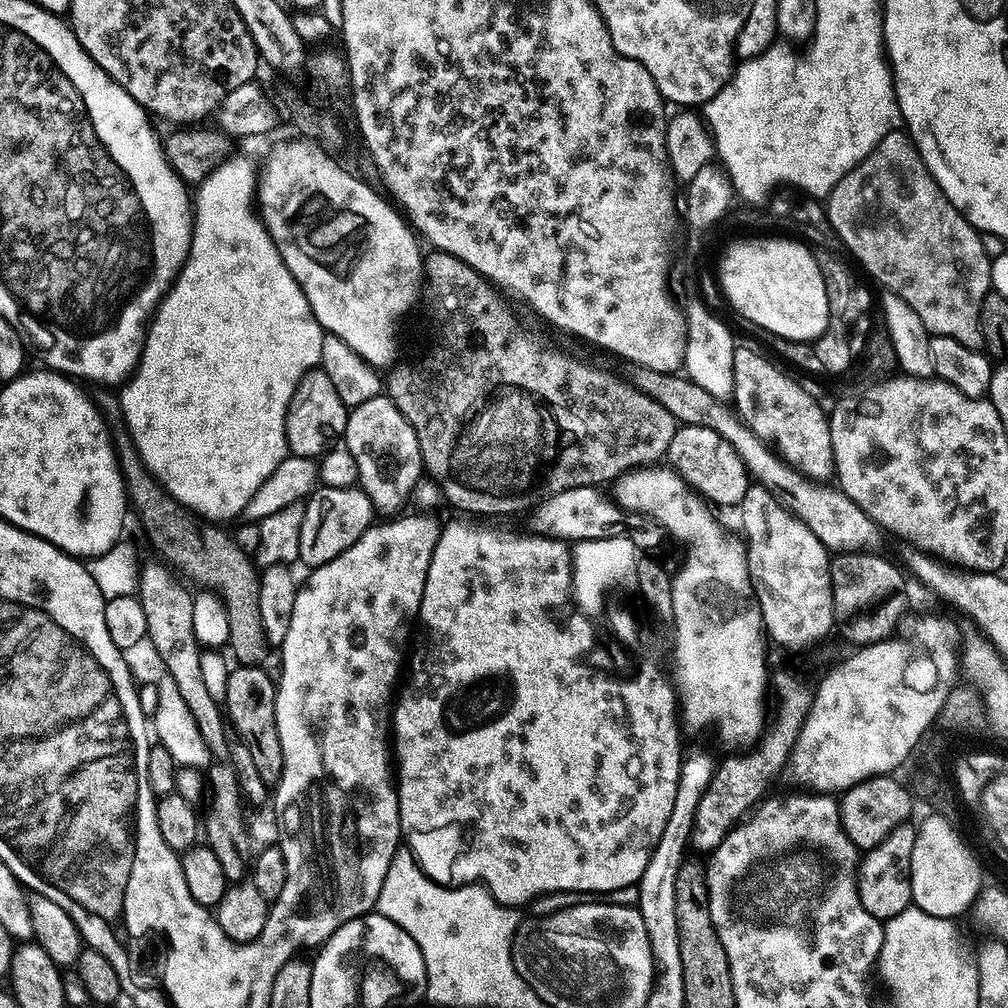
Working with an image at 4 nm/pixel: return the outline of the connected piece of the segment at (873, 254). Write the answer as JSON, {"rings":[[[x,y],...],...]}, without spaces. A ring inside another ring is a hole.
{"rings":[[[897,130],[886,134],[886,138],[882,138],[882,142],[878,142],[878,146],[874,146],[874,150],[870,150],[868,157],[858,167],[849,170],[837,182],[832,193],[826,197],[826,207],[828,209],[828,221],[832,223],[832,228],[835,230],[837,236],[839,236],[841,245],[845,249],[848,247],[852,251],[853,257],[851,256],[851,259],[857,265],[860,263],[874,279],[880,280],[881,289],[892,292],[895,296],[902,298],[909,304],[914,312],[918,314],[918,318],[926,321],[929,333],[947,334],[955,338],[958,342],[962,342],[962,346],[966,346],[967,348],[977,350],[984,348],[984,335],[982,334],[982,326],[980,325],[980,311],[982,310],[982,302],[988,297],[988,293],[992,287],[992,256],[990,252],[984,249],[985,237],[976,231],[974,225],[965,218],[963,212],[959,212],[948,201],[946,194],[930,174],[926,162],[922,162],[920,152],[907,131]]]}

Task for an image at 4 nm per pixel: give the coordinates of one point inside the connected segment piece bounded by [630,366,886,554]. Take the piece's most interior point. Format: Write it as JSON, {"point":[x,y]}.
{"point":[841,525]}

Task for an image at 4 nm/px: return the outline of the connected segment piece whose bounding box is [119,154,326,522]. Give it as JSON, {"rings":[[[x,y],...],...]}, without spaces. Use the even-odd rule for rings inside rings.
{"rings":[[[233,154],[217,166],[205,180],[200,181],[194,192],[194,219],[192,222],[192,245],[184,267],[176,275],[168,295],[160,302],[156,315],[148,325],[148,334],[144,337],[144,349],[140,362],[130,379],[119,389],[120,408],[124,411],[126,431],[136,445],[136,452],[142,458],[145,468],[160,483],[164,491],[170,493],[182,507],[197,517],[205,516],[208,522],[224,522],[241,515],[243,508],[254,492],[267,478],[274,474],[284,458],[289,455],[286,438],[286,414],[290,406],[290,398],[294,398],[294,390],[311,368],[317,367],[322,358],[322,338],[326,335],[320,327],[318,318],[310,310],[310,302],[306,302],[306,294],[302,286],[290,274],[286,262],[282,262],[282,254],[278,254],[278,246],[270,238],[254,207],[254,189],[258,179],[258,168],[244,156]]]}

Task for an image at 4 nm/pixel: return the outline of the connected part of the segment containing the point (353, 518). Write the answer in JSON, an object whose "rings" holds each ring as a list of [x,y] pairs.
{"rings":[[[359,486],[350,488],[317,487],[304,504],[302,538],[298,538],[299,563],[305,564],[305,569],[311,570],[338,558],[338,554],[342,554],[342,550],[354,546],[354,542],[358,542],[358,538],[362,538],[362,534],[372,527],[373,523],[374,509],[363,488]]]}

